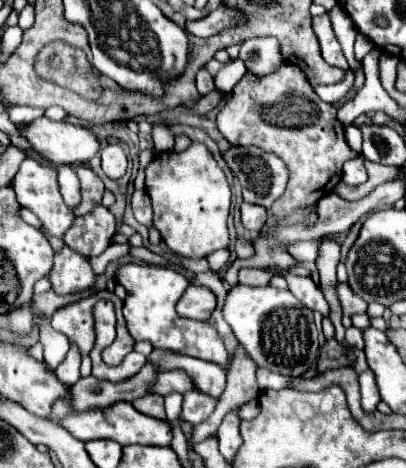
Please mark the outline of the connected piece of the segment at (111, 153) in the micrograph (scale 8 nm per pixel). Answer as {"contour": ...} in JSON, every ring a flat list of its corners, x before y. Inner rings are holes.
{"contour":[[120,146,102,148,102,170,108,178,122,178,126,172,126,154]]}

